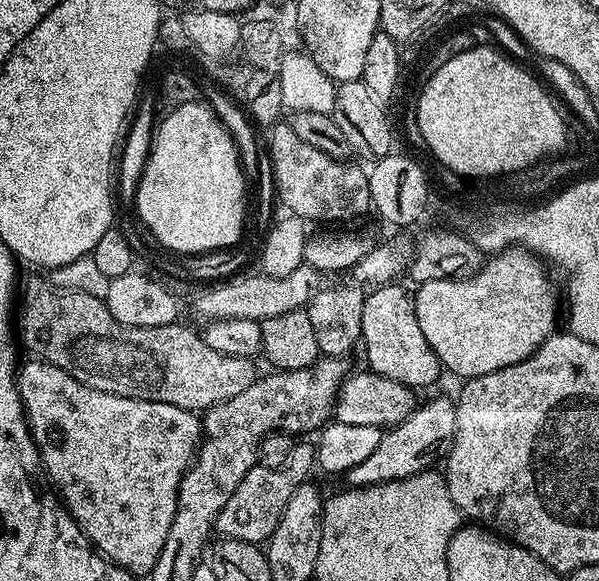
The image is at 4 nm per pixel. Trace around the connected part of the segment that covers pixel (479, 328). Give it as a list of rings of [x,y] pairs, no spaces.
[[[515,245],[491,254],[474,275],[421,284],[418,291],[413,292],[416,321],[420,321],[420,330],[424,332],[428,345],[432,345],[443,368],[449,374],[451,371],[454,375],[462,375],[463,380],[475,379],[484,373],[524,361],[549,335],[555,334],[560,295],[554,292],[549,273],[547,264],[539,256]]]

